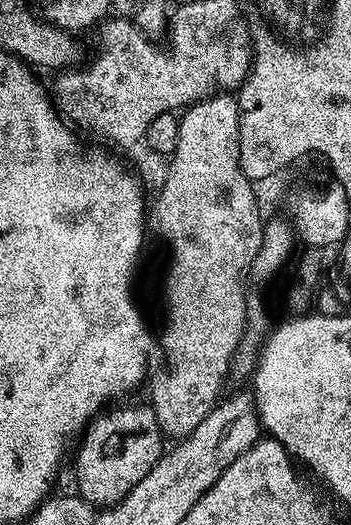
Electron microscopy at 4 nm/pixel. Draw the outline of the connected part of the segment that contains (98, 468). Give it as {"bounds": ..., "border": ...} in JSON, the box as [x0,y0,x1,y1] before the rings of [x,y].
{"bounds":[75,403,165,506],"border":[[[146,403],[127,404],[124,408],[111,406],[99,413],[87,425],[78,441],[79,453],[75,456],[75,484],[77,495],[88,504],[114,506],[120,504],[153,470],[165,451],[164,433],[161,431],[155,412]]]}

